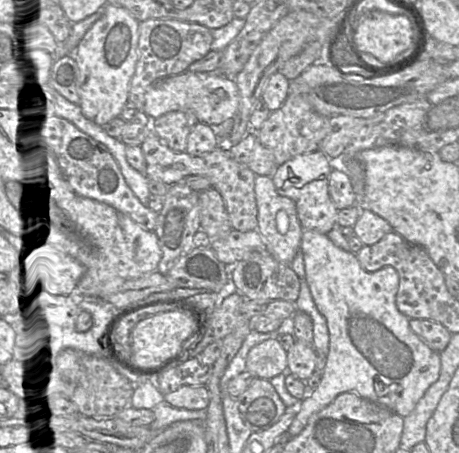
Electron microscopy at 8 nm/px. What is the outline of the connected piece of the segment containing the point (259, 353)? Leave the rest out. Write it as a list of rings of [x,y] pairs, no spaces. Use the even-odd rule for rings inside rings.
[[[277,339],[265,340],[249,351],[246,371],[253,377],[270,380],[287,371],[287,352]]]

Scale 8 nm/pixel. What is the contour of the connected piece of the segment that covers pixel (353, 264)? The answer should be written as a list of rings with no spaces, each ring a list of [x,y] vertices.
[[[303,230],[300,250],[304,258],[304,280],[309,286],[318,311],[327,322],[329,352],[321,381],[315,390],[309,392],[300,401],[298,413],[287,431],[288,434],[291,437],[299,435],[312,415],[346,392],[354,392],[402,418],[408,416],[427,389],[438,380],[441,362],[439,353],[432,350],[410,329],[410,319],[396,306],[396,294],[399,287],[397,271],[391,266],[386,266],[375,272],[367,272],[360,265],[355,253],[339,248],[326,234],[312,230]]]

